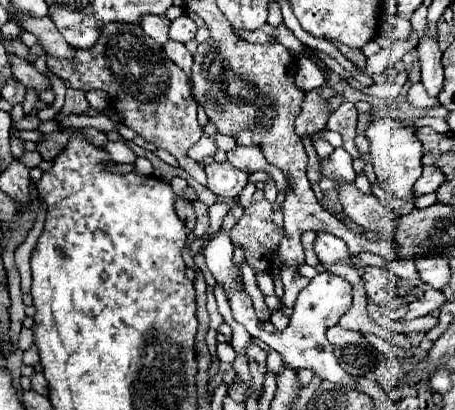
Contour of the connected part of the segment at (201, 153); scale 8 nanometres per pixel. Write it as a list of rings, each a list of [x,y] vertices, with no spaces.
[[[203,136],[189,152],[187,152],[187,156],[189,158],[193,158],[193,160],[197,160],[197,162],[201,162],[205,156],[213,156],[213,152],[217,150],[217,146],[215,146],[215,138],[211,136],[211,138],[207,138],[207,136]]]

